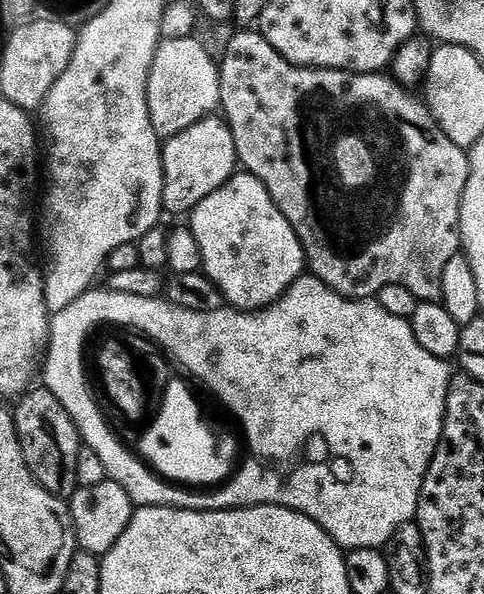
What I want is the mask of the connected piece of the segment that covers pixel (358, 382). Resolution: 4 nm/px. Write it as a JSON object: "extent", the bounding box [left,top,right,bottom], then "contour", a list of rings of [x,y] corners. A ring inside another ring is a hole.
{"extent":[42,275,454,551],"contour":[[[305,275],[299,277],[273,305],[255,311],[241,311],[231,307],[225,307],[218,311],[186,311],[186,307],[178,307],[171,301],[160,297],[122,295],[118,292],[109,292],[106,287],[93,287],[81,295],[77,301],[70,303],[70,307],[66,307],[66,311],[58,311],[54,315],[54,324],[51,326],[46,346],[46,360],[42,365],[42,377],[44,373],[43,384],[58,399],[58,403],[62,403],[62,407],[66,407],[70,419],[74,419],[76,430],[80,432],[81,442],[87,449],[94,451],[94,455],[98,455],[98,459],[102,459],[102,467],[106,467],[108,480],[118,483],[118,487],[122,487],[122,491],[126,491],[126,495],[130,495],[133,506],[169,505],[171,509],[201,509],[203,513],[209,513],[219,509],[249,509],[251,505],[281,505],[314,519],[345,551],[350,549],[383,550],[388,540],[394,535],[394,531],[398,531],[398,527],[409,524],[418,511],[422,483],[426,479],[426,471],[434,459],[440,436],[444,430],[448,388],[452,386],[454,376],[454,370],[448,365],[451,364],[445,358],[430,355],[430,351],[425,351],[418,343],[418,339],[414,339],[411,320],[398,315],[390,315],[390,311],[386,311],[380,306],[379,300],[343,297],[316,277]],[[99,325],[123,327],[125,330],[135,331],[147,337],[149,341],[159,346],[175,364],[177,361],[186,372],[193,373],[210,392],[216,393],[217,399],[244,424],[244,433],[248,436],[246,449],[256,456],[256,461],[248,461],[245,465],[243,462],[235,476],[227,483],[221,484],[211,491],[201,491],[196,487],[181,487],[179,484],[165,481],[163,477],[153,472],[133,450],[132,454],[112,434],[113,426],[110,424],[109,418],[104,416],[103,409],[96,402],[96,394],[90,388],[90,378],[86,372],[86,346],[93,336],[93,334],[91,335],[92,329],[98,328]]]}

